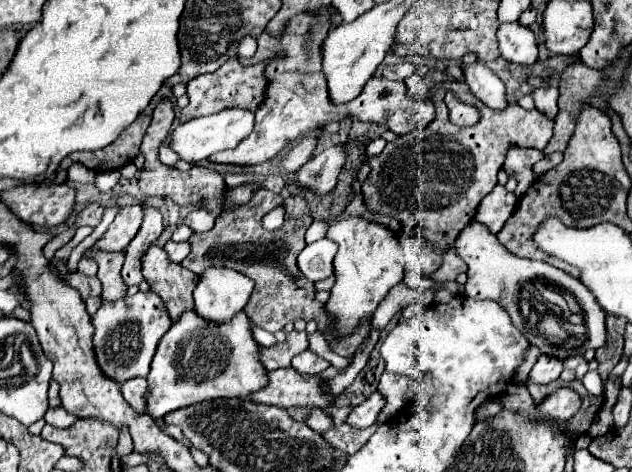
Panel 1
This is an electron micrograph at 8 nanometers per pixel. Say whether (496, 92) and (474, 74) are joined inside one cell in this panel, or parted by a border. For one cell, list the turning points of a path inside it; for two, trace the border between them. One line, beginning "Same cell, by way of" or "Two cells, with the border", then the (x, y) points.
Same cell, by way of (486, 81)

